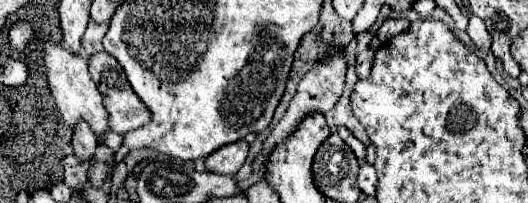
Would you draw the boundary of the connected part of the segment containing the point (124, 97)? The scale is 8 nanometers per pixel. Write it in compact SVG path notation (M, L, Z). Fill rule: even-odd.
M107 52L93 54L89 58L89 72L103 96L103 104L109 112L109 124L111 124L113 132L127 134L131 130L145 126L151 120L151 110L147 110L147 106L143 106L143 100L131 90L131 84L125 78L125 70L119 66L119 62L111 54L107 54Z

